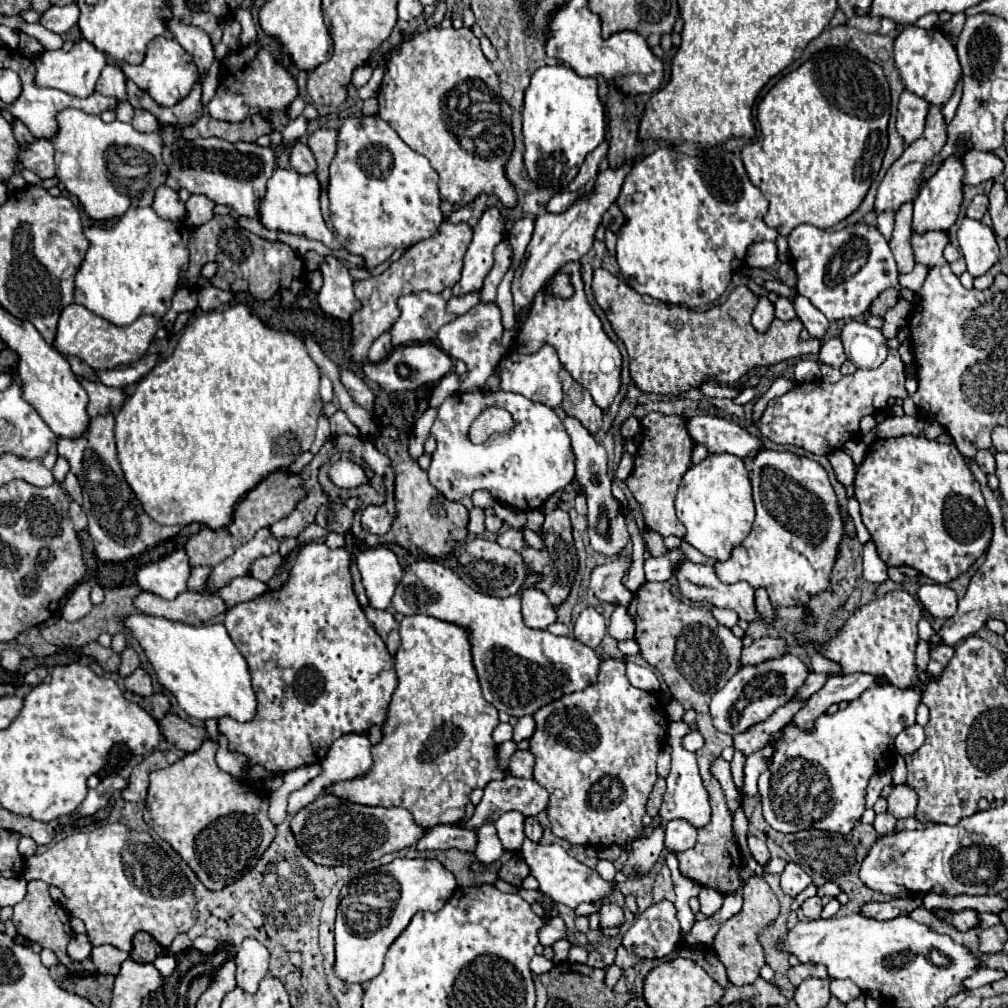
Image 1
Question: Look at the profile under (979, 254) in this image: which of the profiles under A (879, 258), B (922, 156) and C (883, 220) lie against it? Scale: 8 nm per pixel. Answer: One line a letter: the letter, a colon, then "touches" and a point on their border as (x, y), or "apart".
A: apart
B: apart
C: apart

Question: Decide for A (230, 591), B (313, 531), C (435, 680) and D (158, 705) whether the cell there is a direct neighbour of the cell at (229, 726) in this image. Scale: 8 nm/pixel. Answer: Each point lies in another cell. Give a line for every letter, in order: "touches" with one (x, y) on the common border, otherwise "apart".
A: touches (248, 600)
B: touches (312, 541)
C: touches (392, 691)
D: apart

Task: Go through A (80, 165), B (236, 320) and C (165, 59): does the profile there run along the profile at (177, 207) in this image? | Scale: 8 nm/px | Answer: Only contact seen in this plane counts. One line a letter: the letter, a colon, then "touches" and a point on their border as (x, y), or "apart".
A: touches (155, 193)
B: apart
C: apart

